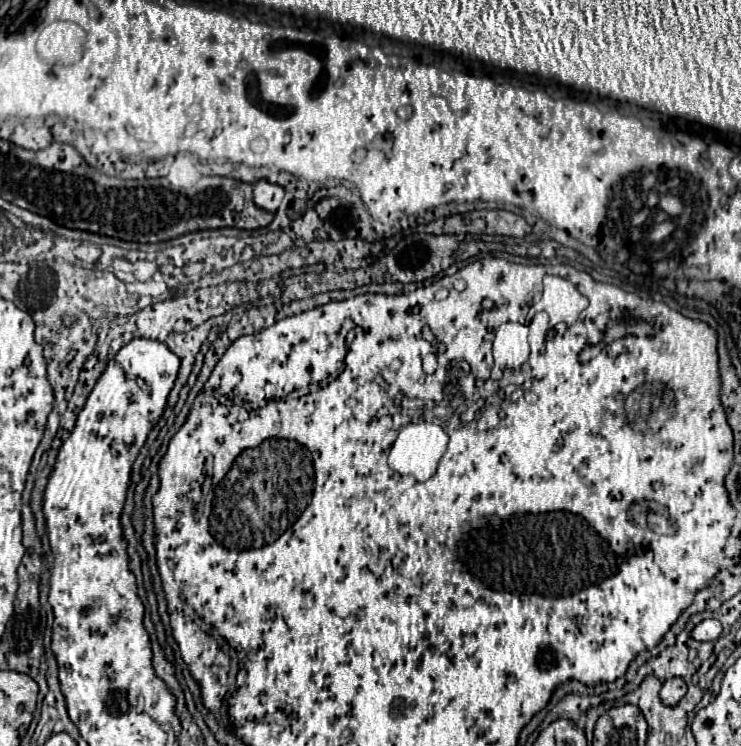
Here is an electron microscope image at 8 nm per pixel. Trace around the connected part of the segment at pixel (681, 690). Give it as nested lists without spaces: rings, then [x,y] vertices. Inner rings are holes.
[[[678,676],[668,678],[668,680],[662,684],[660,700],[662,700],[666,706],[674,706],[674,704],[678,704],[678,702],[684,698],[686,690],[688,690],[688,686],[686,686],[686,682],[684,682],[682,678],[678,678]]]

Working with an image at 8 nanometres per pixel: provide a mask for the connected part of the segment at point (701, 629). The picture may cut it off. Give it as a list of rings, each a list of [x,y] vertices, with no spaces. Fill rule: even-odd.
[[[716,618],[702,620],[702,622],[700,622],[692,632],[690,632],[690,636],[692,636],[696,642],[716,640],[720,634],[722,634],[722,624],[718,624],[718,620],[716,620]]]

